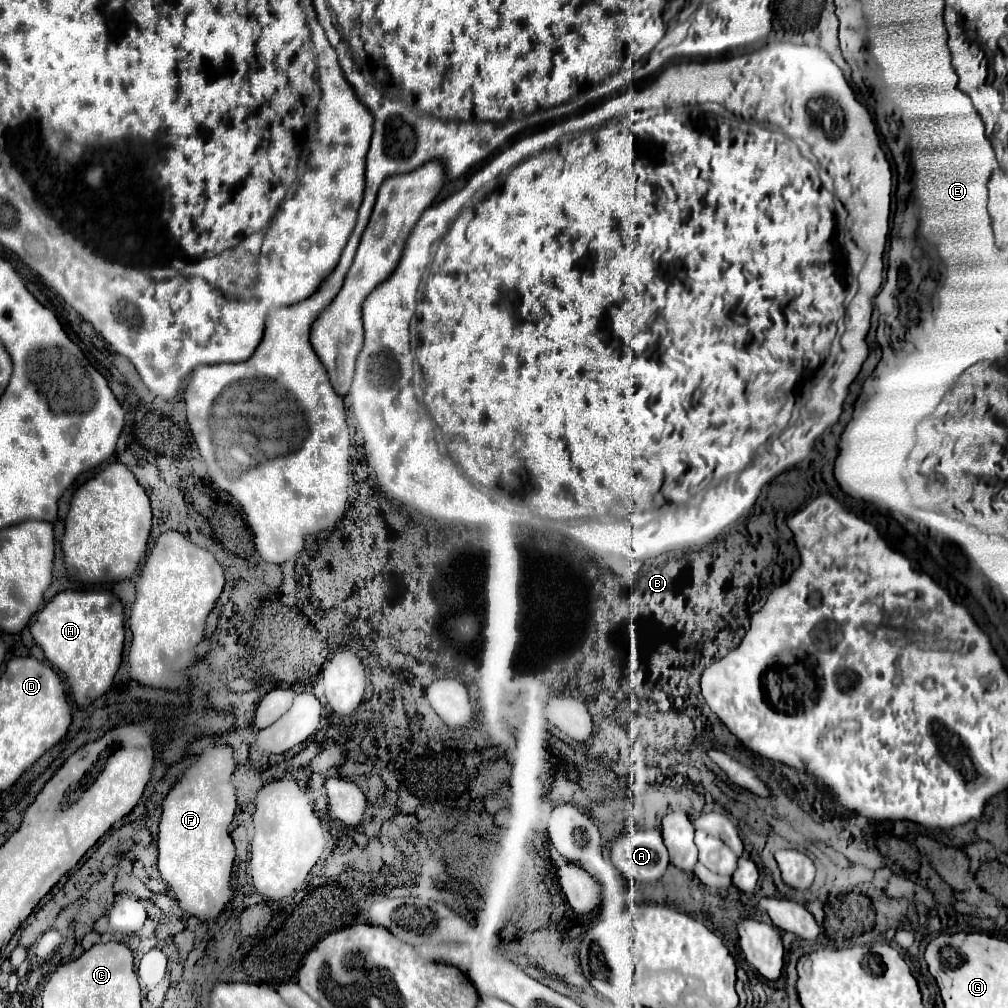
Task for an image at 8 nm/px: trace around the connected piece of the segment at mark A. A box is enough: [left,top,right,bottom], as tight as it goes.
[611,829,669,883]

